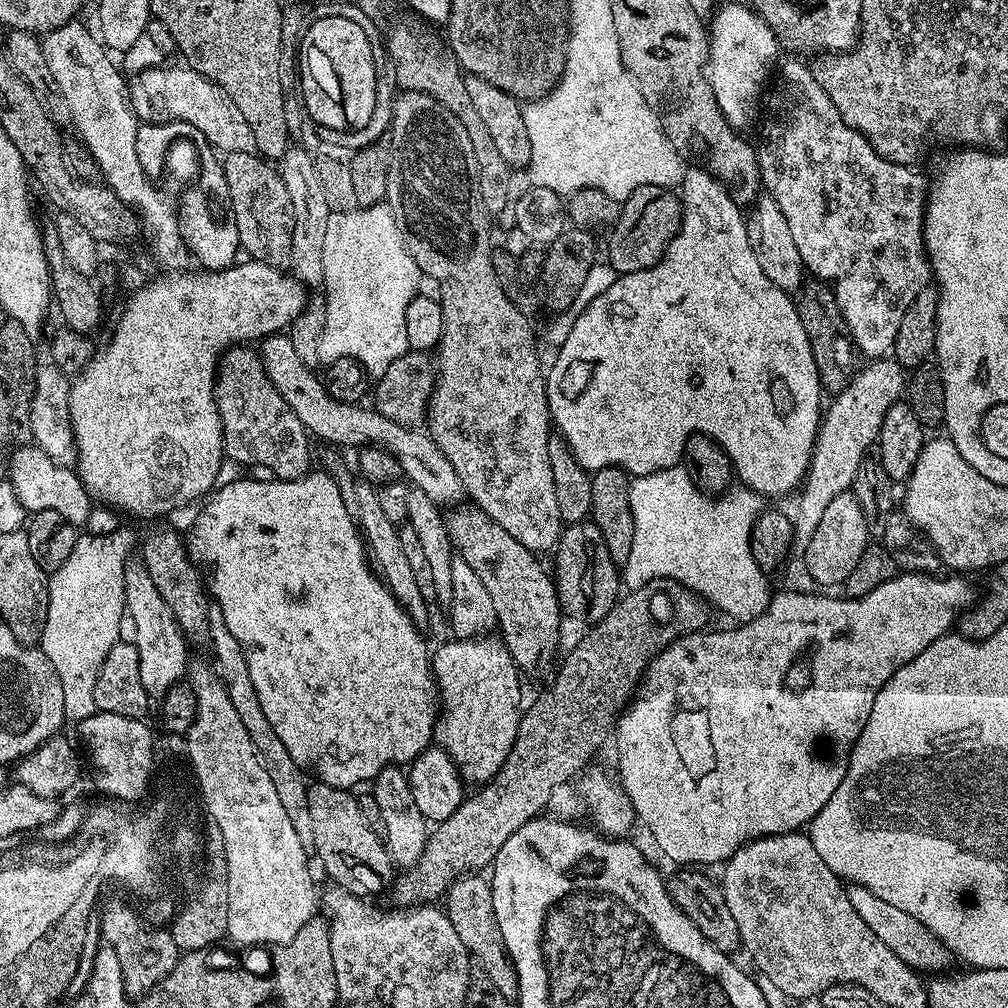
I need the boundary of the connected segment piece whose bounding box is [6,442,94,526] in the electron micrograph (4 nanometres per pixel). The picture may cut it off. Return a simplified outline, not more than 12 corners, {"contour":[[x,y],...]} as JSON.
{"contour":[[35,443],[6,476],[29,513],[58,510],[83,526],[94,500],[71,467]]}

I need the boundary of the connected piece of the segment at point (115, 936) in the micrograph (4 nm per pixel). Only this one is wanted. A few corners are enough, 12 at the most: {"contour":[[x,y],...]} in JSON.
{"contour":[[112,900],[98,912],[125,994],[148,995],[182,955],[167,927]]}

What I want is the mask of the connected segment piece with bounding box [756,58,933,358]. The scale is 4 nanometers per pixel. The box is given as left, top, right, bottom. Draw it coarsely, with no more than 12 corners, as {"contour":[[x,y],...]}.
{"contour":[[779,65],[756,148],[805,269],[884,358],[933,279],[926,180]]}

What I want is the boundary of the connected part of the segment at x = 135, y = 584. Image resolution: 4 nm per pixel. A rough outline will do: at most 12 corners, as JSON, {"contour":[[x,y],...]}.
{"contour":[[143,559],[124,607],[149,701],[185,679],[190,644]]}

